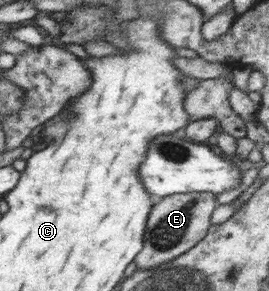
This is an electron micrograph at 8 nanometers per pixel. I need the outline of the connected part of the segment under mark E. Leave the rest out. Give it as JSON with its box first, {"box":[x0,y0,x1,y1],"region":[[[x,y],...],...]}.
{"box":[135,192,215,270],"region":[[[189,192],[159,198],[157,204],[149,211],[143,233],[143,248],[135,256],[136,270],[150,269],[158,264],[167,263],[191,250],[209,228],[209,216],[215,208],[212,192]]]}

